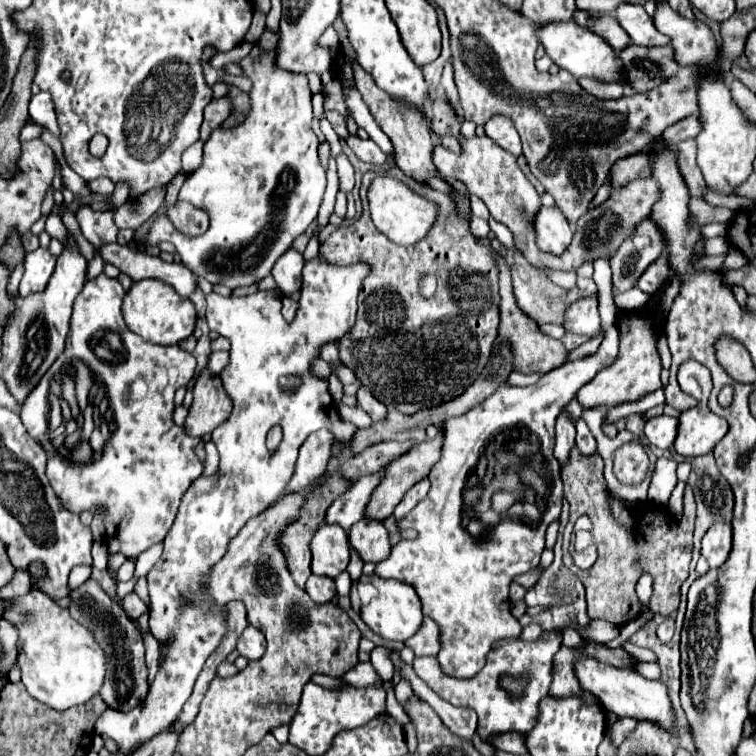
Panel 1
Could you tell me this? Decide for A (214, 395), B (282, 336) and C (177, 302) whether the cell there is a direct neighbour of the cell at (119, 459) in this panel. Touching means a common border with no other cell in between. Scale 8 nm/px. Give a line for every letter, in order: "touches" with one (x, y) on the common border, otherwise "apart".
A: touches (189, 434)
B: touches (178, 509)
C: touches (138, 334)

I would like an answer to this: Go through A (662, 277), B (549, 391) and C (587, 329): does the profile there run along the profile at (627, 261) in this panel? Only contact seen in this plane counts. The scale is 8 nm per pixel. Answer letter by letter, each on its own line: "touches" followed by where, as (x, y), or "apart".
A: touches (648, 266)
B: touches (611, 276)
C: apart

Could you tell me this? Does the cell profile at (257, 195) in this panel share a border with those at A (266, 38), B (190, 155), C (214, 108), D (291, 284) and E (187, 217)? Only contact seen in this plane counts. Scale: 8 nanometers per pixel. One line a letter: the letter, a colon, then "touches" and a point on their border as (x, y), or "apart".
A: touches (264, 48)
B: touches (200, 163)
C: touches (211, 132)
D: touches (278, 259)
E: touches (198, 208)

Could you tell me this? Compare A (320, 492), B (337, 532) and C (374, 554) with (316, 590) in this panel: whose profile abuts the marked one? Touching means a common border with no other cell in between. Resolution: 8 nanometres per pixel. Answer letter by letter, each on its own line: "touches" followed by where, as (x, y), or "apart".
A: touches (306, 581)
B: touches (322, 575)
C: apart

